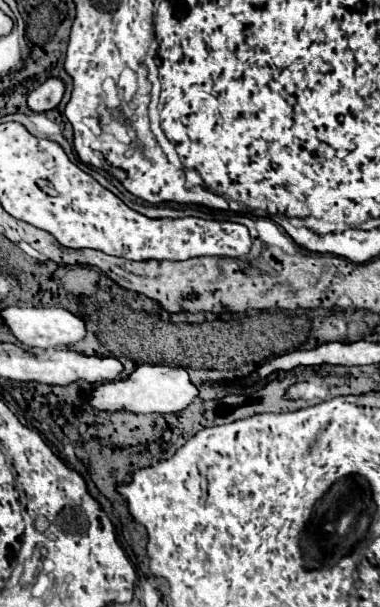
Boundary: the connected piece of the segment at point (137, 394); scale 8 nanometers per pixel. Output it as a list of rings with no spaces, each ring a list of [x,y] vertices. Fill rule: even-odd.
[[[141,365],[119,381],[107,381],[91,387],[85,399],[95,411],[131,411],[131,413],[177,413],[185,409],[197,397],[197,387],[189,381],[187,369],[163,367],[163,365]]]

